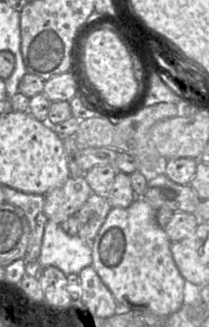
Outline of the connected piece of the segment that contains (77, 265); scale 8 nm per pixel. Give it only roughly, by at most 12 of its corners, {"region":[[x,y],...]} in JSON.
{"region":[[47,221],[38,262],[66,276],[92,265],[92,243]]}

